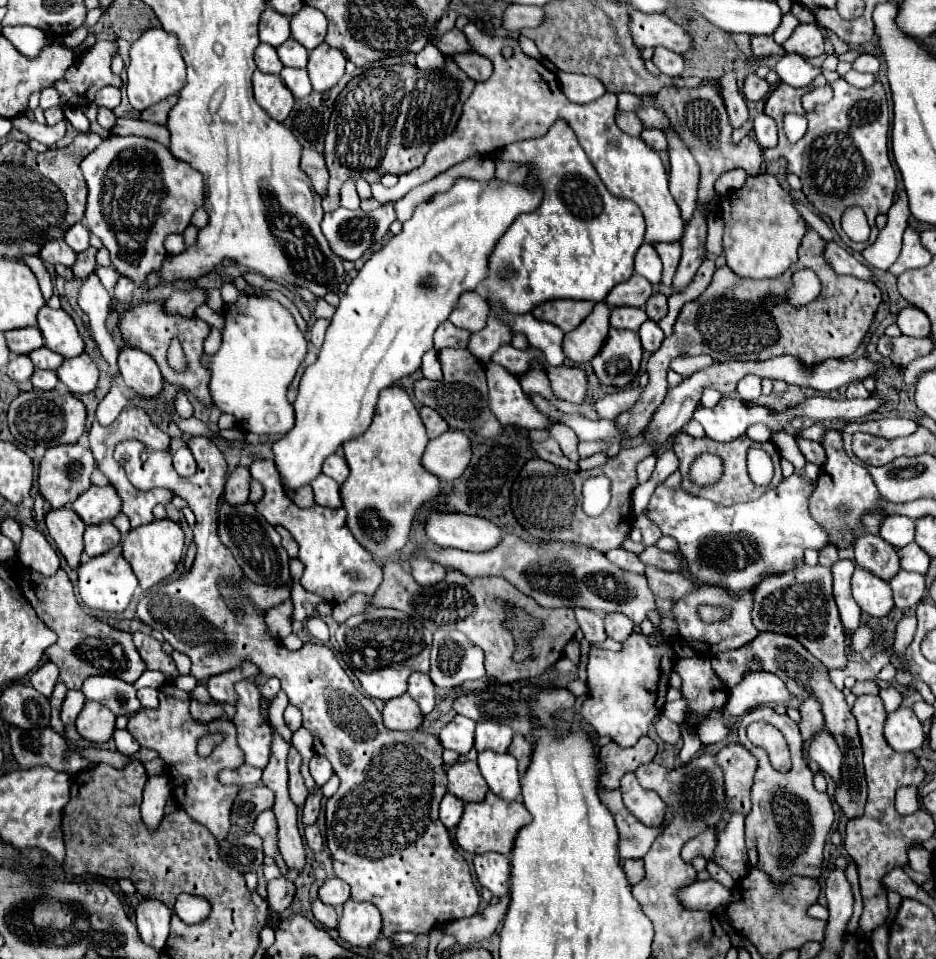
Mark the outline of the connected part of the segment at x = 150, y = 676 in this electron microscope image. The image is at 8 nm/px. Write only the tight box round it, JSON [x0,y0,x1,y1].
[133,671,165,689]

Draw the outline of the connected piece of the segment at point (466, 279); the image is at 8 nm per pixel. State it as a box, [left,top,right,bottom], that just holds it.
[273,177,539,489]

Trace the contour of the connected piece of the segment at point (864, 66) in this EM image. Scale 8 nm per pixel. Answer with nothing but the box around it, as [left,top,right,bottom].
[853,53,879,73]

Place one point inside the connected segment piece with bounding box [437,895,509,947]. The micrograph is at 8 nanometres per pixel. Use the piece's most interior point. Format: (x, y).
(468, 932)

